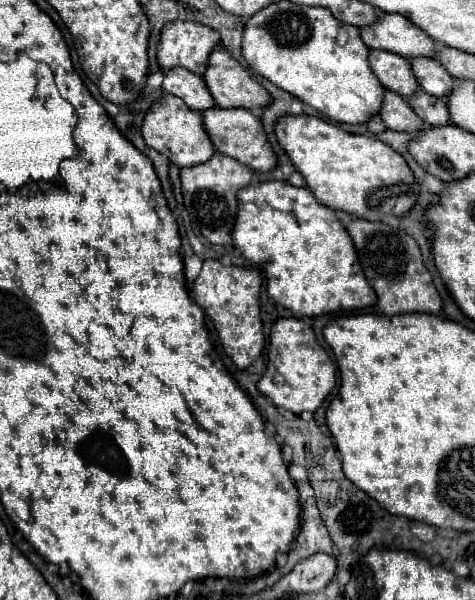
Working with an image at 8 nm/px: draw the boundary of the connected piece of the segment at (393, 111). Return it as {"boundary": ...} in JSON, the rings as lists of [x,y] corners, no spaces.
{"boundary":[[[385,90],[385,94],[383,94],[383,104],[381,104],[379,116],[391,130],[415,132],[415,130],[425,128],[423,120],[411,110],[411,106],[405,102],[405,98],[401,98],[399,94],[389,92],[389,90]]]}

